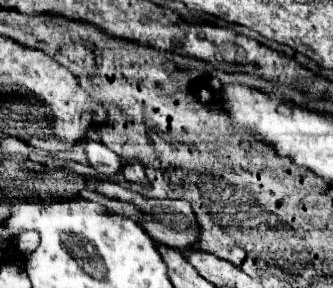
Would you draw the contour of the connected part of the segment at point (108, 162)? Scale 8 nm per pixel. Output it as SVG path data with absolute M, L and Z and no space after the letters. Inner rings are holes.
M86 141L86 155L90 159L90 165L104 177L110 177L122 169L122 159L102 143Z

